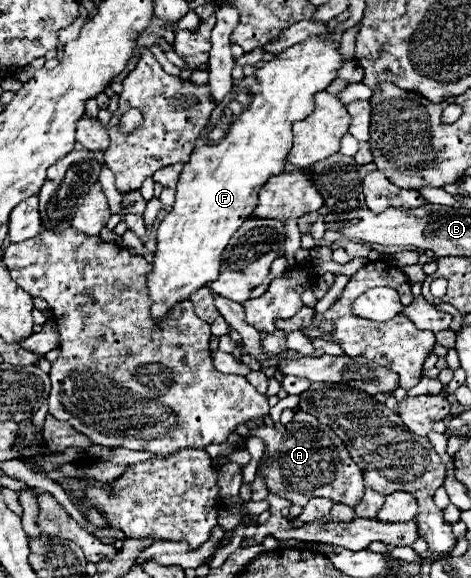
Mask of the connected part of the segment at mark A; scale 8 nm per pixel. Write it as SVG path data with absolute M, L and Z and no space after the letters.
M299 409L293 419L281 427L267 427L263 421L249 423L249 435L269 441L269 459L263 465L263 479L271 493L301 507L307 505L311 497L325 497L349 507L355 507L363 499L363 471L355 465L345 443L333 433L333 429L319 423L309 413Z

